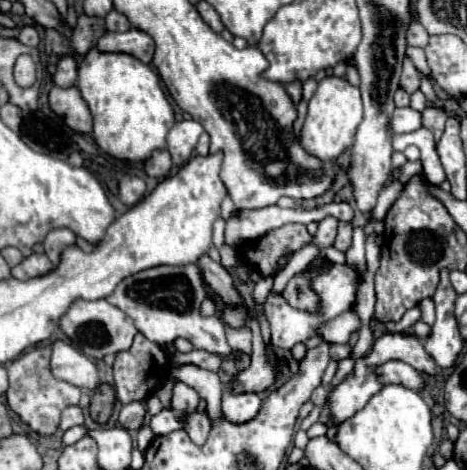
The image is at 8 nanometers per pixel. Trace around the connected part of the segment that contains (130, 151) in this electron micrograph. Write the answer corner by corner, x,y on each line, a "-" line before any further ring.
91,47
77,67
77,89
93,115
95,143
111,157
145,161
155,149
165,147
165,135
173,127
173,109
161,91
159,75
151,65
127,53
103,53

